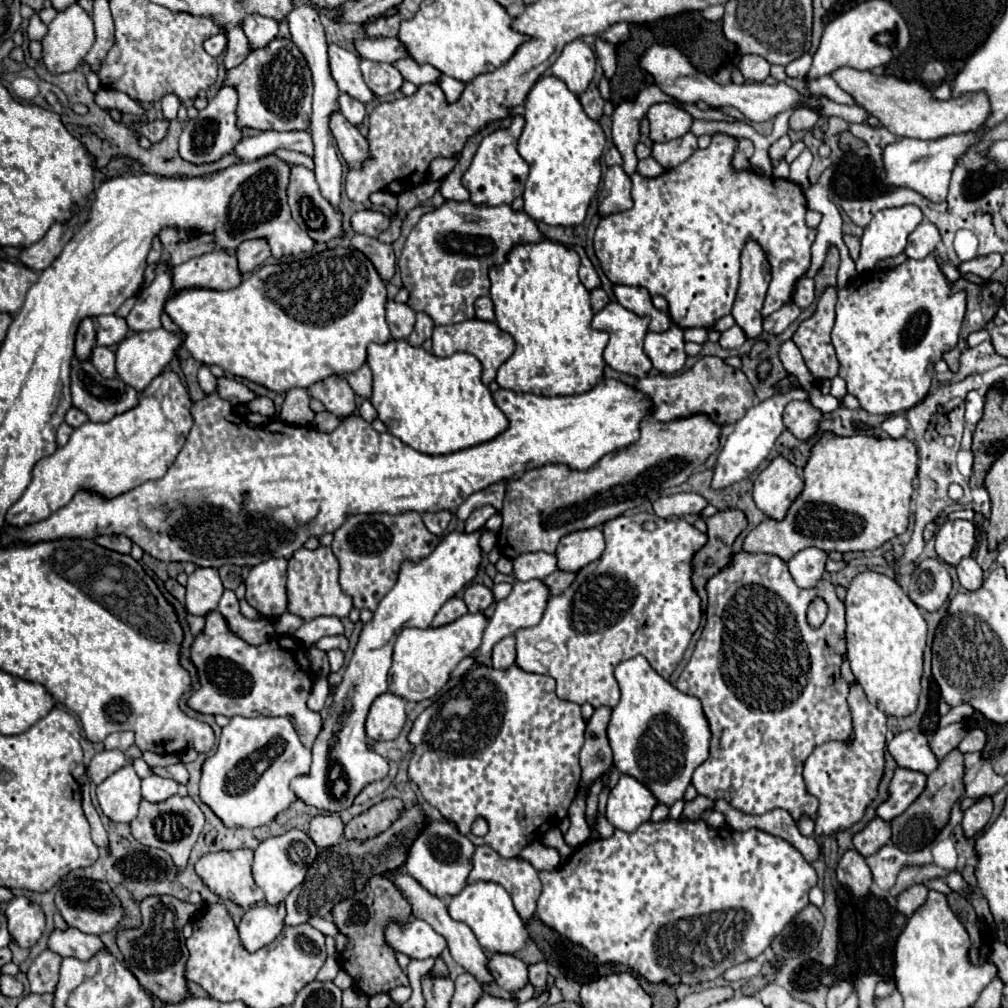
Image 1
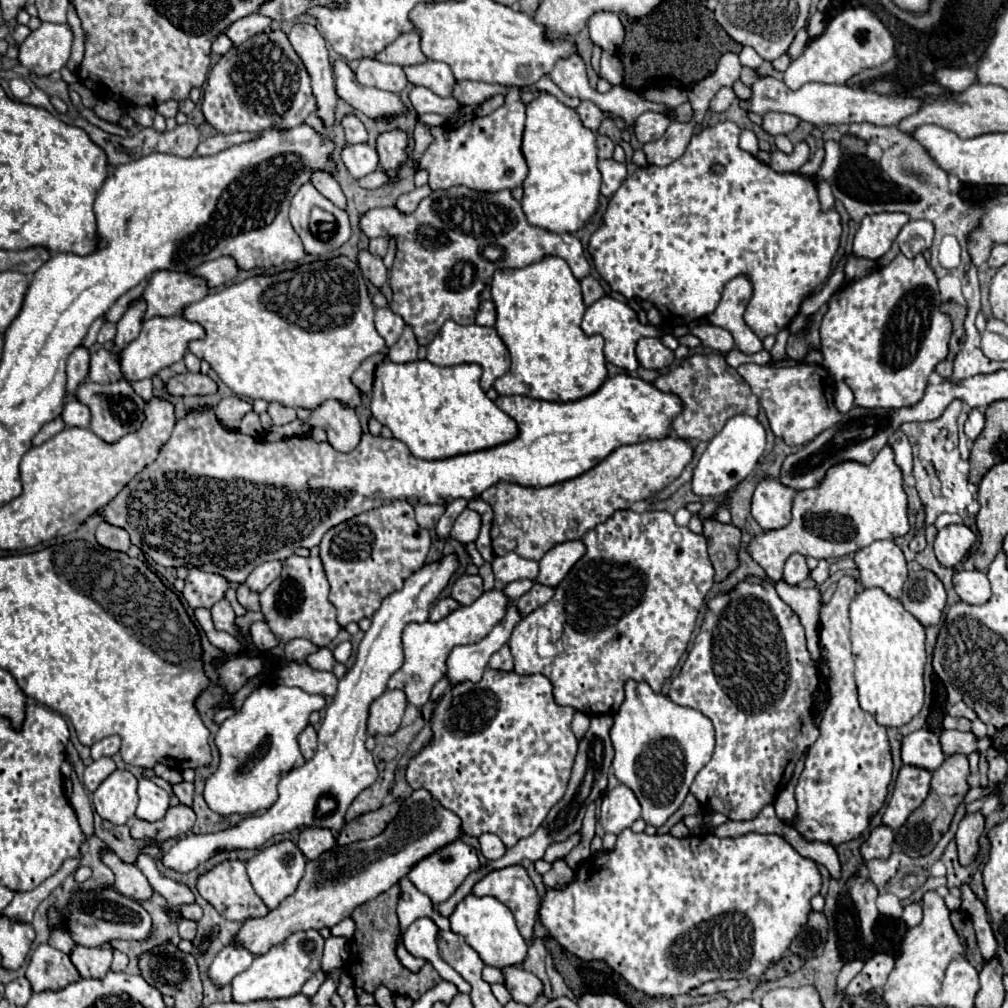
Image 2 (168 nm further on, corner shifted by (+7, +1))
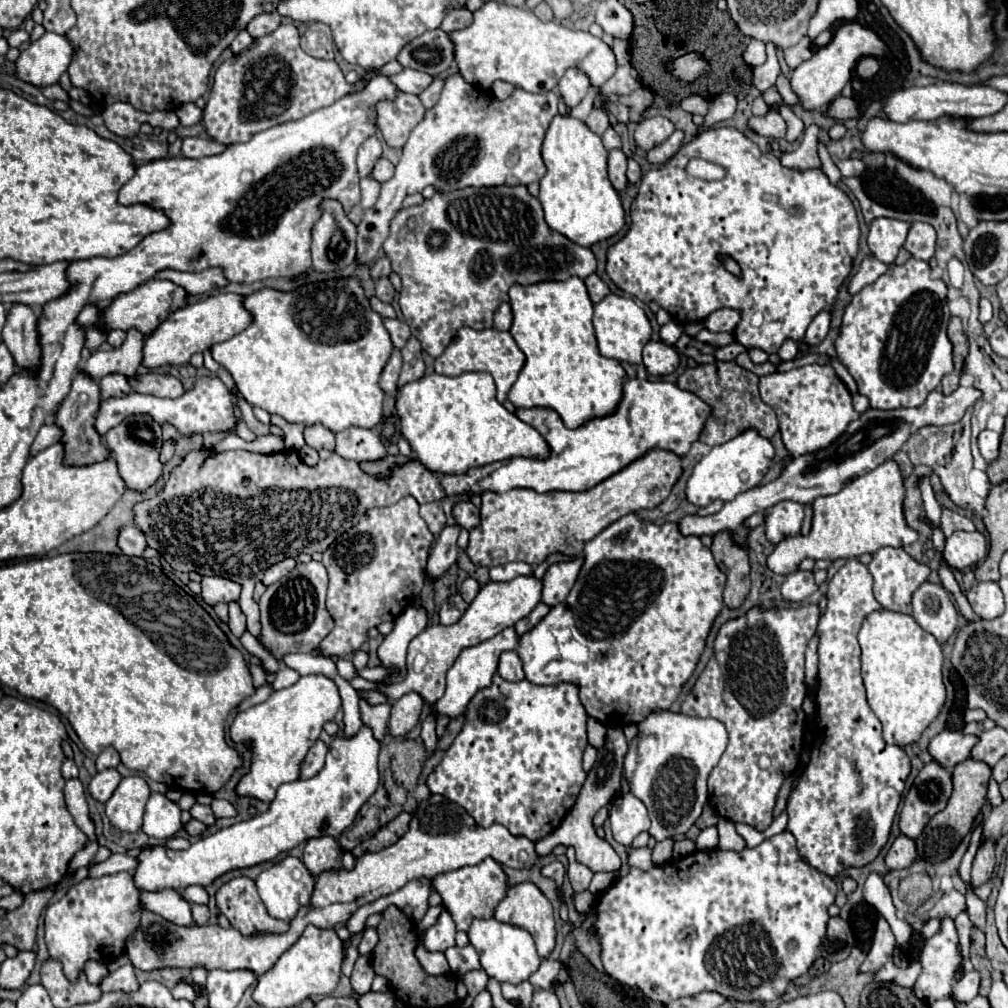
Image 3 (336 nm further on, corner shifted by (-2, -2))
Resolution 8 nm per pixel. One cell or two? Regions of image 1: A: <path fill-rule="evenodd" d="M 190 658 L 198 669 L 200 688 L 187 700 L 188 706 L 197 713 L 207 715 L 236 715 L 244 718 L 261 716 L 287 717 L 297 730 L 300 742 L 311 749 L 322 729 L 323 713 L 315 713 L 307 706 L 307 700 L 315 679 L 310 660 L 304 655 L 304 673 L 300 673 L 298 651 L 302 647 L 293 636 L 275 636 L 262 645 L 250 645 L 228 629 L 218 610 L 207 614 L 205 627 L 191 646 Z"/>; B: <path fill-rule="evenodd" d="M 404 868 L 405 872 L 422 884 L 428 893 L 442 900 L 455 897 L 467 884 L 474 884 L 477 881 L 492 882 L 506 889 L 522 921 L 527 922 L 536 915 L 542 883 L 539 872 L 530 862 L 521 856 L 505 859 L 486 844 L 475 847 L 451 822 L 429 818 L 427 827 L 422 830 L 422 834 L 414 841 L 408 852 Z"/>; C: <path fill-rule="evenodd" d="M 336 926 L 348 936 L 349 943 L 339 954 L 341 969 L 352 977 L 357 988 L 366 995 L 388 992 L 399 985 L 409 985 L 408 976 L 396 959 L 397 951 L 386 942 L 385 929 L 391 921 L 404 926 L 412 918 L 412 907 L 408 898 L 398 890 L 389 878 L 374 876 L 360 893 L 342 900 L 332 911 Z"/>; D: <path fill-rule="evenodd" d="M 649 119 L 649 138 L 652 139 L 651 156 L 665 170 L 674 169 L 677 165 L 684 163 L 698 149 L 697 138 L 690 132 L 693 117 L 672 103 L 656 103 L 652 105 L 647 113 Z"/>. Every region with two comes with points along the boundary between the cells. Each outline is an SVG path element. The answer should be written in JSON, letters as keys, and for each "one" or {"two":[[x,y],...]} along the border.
{"A":"one","B":{"two":[[476,847],[471,856],[472,866],[468,873],[467,883]]},"C":"one","D":{"two":[[689,132],[685,132],[670,140],[654,142]]}}

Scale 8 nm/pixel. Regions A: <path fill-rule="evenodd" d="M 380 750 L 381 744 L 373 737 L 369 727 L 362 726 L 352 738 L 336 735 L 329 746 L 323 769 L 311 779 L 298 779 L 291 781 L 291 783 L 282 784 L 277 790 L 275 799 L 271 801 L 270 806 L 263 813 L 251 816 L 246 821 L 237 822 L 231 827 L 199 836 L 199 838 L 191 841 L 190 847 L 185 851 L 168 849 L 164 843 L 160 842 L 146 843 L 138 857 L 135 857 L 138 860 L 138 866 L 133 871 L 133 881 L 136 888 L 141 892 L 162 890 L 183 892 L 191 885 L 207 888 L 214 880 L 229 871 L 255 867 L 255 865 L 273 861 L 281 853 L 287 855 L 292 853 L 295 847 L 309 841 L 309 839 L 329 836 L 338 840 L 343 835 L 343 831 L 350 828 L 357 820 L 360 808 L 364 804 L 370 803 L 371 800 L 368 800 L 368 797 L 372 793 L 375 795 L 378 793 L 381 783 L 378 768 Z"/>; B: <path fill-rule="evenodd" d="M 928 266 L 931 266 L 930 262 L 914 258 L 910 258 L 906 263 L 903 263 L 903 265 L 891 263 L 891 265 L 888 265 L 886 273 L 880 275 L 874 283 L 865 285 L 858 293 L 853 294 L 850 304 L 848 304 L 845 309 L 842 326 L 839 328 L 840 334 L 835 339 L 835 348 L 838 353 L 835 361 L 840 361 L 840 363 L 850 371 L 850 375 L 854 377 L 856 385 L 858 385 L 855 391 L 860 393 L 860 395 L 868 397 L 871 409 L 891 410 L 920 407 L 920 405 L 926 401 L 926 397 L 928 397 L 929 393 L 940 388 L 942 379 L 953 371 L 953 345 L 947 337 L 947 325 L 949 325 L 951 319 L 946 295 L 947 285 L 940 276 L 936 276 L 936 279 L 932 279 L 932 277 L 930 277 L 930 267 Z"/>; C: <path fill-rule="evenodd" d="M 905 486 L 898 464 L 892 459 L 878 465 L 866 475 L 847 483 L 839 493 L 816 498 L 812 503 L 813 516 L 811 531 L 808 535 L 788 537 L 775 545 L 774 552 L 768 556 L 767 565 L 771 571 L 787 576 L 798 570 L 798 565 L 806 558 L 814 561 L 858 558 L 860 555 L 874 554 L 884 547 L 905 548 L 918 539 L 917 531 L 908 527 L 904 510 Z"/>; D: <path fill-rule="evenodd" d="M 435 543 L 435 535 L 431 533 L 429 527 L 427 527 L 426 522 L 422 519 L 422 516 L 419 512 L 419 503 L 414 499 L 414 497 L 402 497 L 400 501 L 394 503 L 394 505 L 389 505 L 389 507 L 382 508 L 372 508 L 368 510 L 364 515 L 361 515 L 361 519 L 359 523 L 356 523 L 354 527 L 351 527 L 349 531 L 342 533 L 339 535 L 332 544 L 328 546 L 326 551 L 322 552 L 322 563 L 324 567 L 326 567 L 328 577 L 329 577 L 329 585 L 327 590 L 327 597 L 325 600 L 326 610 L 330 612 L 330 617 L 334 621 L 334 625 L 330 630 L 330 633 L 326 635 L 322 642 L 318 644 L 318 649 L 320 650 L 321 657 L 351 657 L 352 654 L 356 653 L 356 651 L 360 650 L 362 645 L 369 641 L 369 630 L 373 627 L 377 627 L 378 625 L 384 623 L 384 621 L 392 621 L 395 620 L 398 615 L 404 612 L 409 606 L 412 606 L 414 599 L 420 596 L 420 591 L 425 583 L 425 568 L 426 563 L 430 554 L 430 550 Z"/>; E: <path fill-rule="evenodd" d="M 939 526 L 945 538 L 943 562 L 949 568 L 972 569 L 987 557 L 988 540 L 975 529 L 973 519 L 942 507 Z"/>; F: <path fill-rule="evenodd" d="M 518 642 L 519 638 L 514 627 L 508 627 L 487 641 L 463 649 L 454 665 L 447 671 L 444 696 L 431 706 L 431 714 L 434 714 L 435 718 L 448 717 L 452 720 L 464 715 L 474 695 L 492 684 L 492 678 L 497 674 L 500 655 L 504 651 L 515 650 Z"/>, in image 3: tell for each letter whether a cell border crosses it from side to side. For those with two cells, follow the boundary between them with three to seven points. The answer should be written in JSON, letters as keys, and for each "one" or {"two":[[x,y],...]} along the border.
{"A":"one","B":"one","C":"one","D":"one","E":{"two":[[975,530],[954,530],[945,538]]},"F":"one"}

